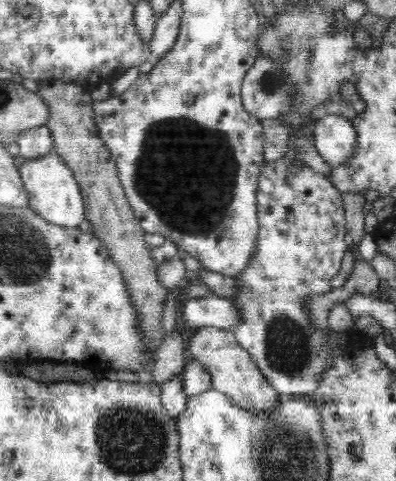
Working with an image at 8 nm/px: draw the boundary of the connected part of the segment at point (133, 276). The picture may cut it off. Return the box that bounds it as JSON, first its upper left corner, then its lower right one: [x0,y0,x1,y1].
[38,78,169,353]

